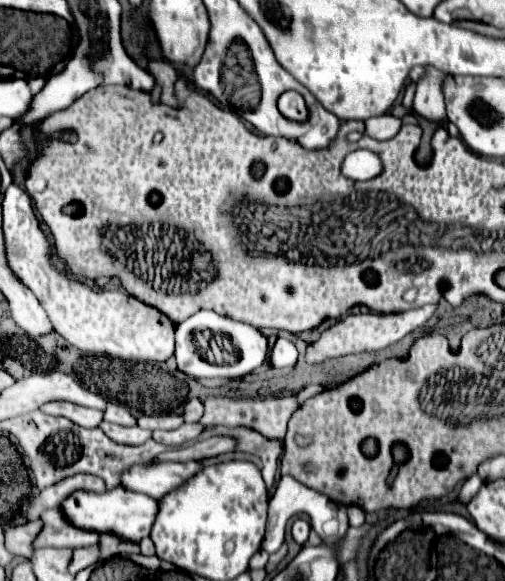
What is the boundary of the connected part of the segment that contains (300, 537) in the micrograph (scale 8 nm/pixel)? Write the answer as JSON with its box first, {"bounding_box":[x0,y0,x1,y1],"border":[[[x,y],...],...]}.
{"bounding_box":[292,519,308,543],"border":[[[298,519],[298,521],[294,521],[294,525],[292,525],[292,537],[294,537],[294,541],[296,543],[304,543],[306,539],[308,539],[308,533],[306,533],[306,521],[302,521],[302,519]]]}

